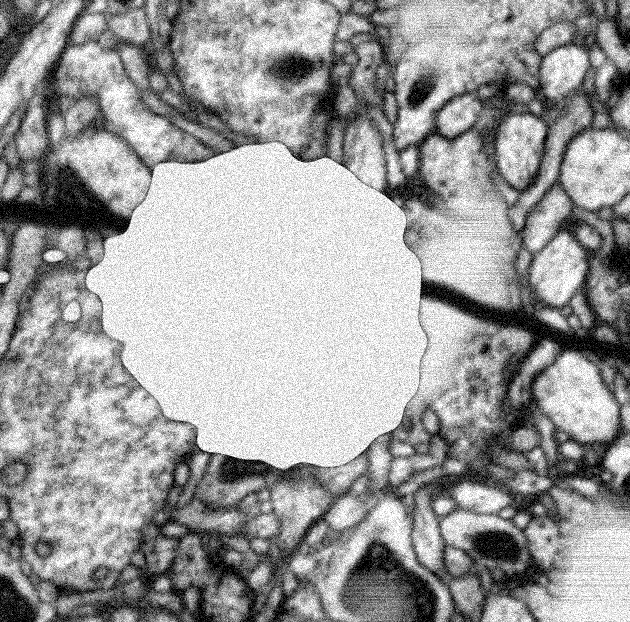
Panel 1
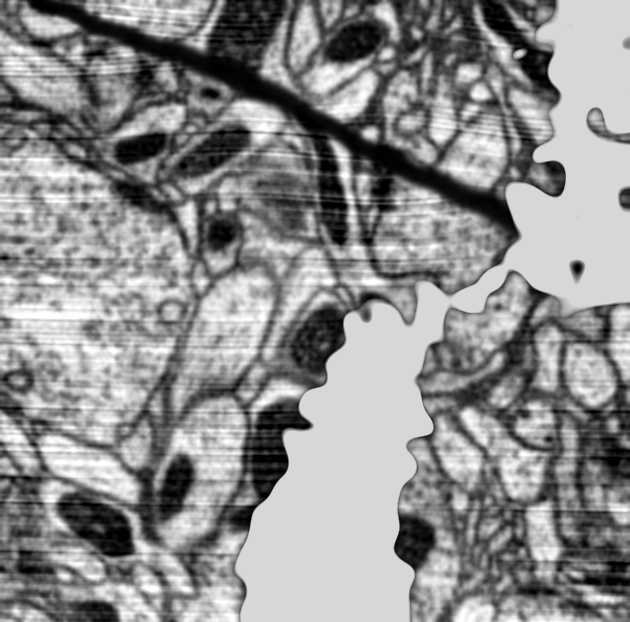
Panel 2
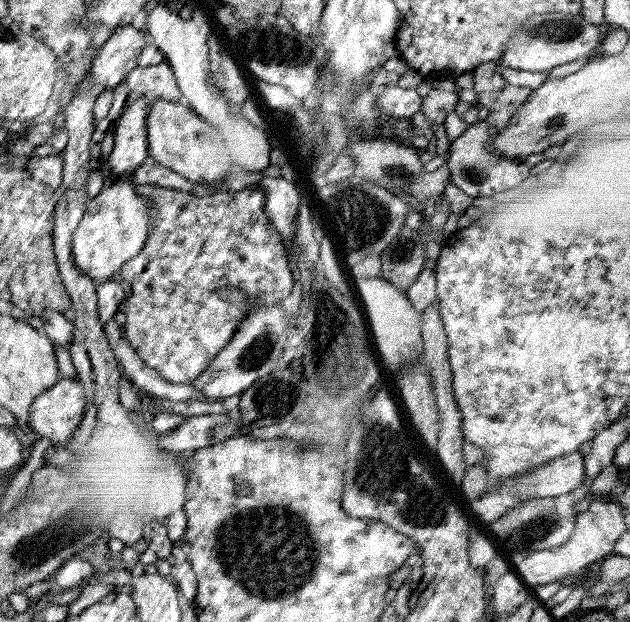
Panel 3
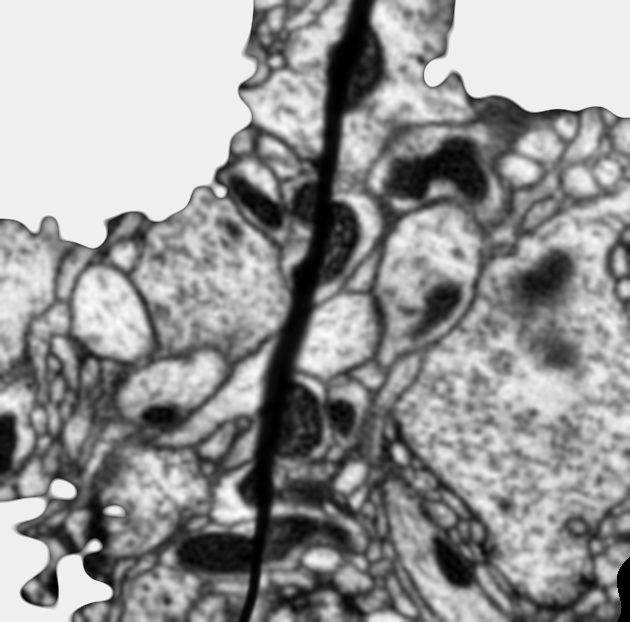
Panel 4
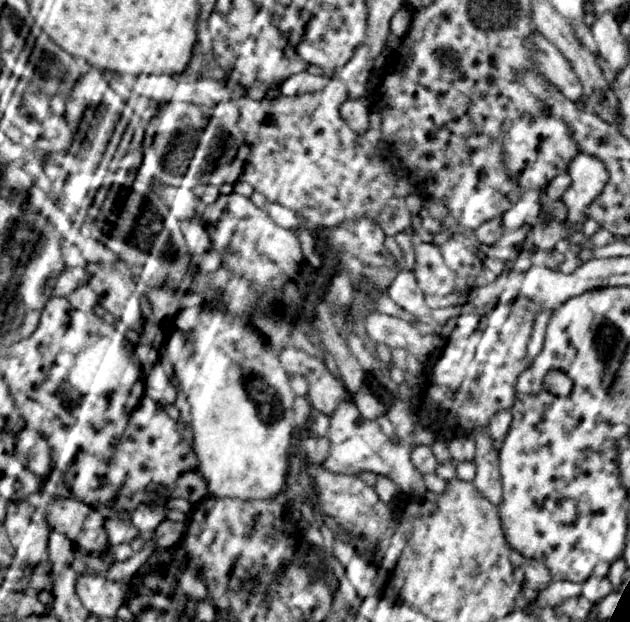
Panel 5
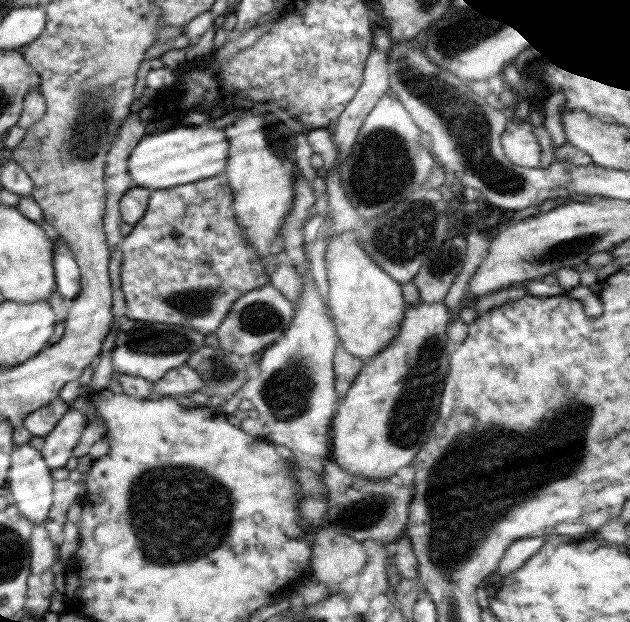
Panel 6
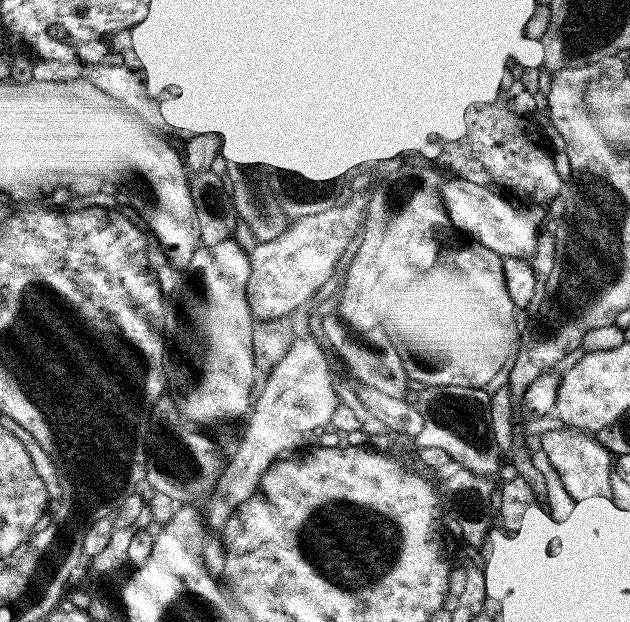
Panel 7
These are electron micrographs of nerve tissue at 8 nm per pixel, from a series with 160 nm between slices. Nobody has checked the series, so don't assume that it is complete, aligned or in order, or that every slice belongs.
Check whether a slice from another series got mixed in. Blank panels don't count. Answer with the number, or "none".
5

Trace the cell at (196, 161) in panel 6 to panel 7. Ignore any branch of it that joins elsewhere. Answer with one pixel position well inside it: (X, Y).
(491, 220)

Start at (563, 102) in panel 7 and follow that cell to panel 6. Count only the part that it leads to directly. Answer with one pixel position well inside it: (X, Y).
(87, 56)

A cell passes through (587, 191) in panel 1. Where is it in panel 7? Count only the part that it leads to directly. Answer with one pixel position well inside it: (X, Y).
(591, 397)

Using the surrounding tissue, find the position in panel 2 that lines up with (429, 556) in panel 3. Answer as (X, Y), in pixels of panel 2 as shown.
(226, 560)

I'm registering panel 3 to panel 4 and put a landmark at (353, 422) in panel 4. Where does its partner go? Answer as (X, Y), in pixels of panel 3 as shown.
(414, 234)

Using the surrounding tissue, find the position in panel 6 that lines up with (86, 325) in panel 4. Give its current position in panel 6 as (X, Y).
(154, 130)

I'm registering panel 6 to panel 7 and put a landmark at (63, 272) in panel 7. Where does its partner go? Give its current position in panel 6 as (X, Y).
(561, 376)

